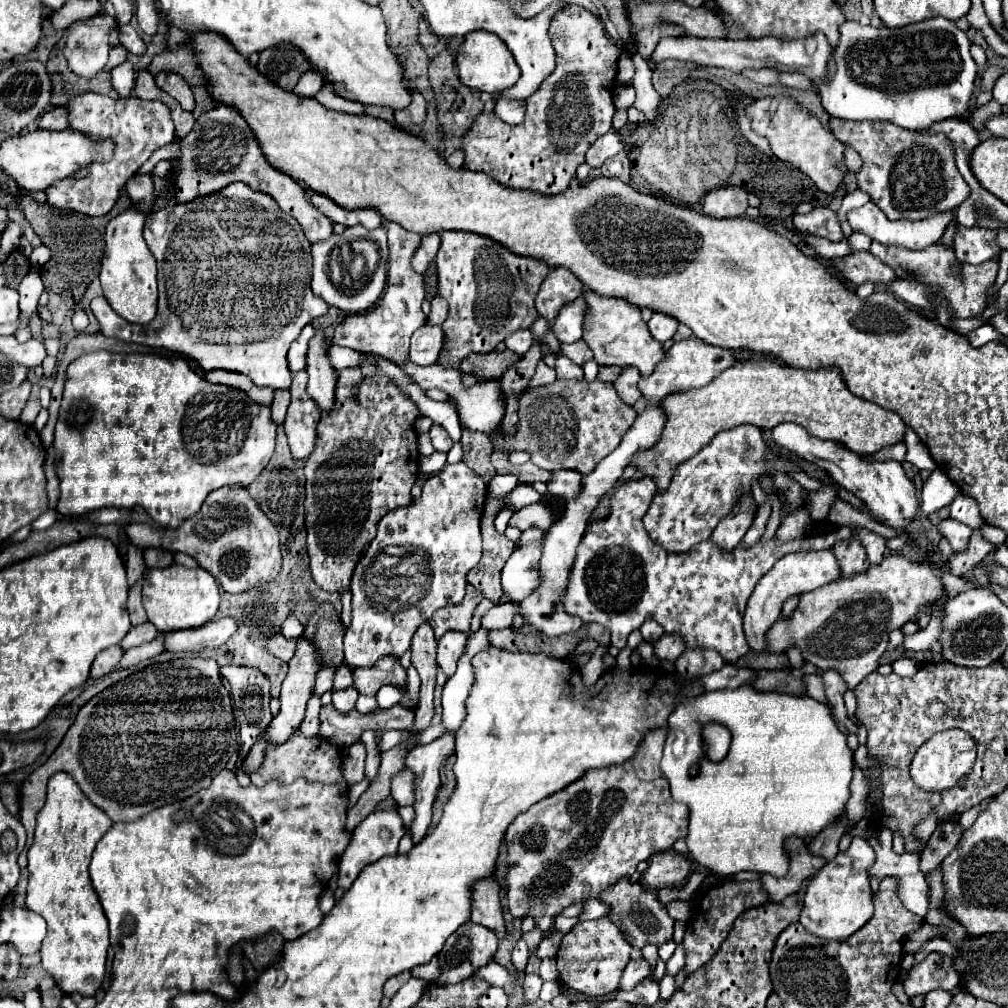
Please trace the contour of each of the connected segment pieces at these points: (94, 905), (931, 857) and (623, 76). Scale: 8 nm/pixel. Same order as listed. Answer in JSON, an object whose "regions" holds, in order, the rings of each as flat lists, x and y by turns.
{"regions":[[[69,773,49,779,47,803,37,815,35,841,29,849,27,907,47,921,47,937,41,945,41,963,65,993,79,991,83,997,95,995,105,979,109,949,109,925,99,897,89,879,89,863,97,841,113,821,93,807]],[[943,821,937,825,937,831,933,833,933,839,929,839,929,847,921,853,921,871,929,873,933,867,937,867,959,843,963,835,963,827,957,821]],[[625,51,625,53,619,57,619,83,621,83,621,85,631,83,633,75,635,75,635,65,633,65,633,61,631,61,631,55]]]}

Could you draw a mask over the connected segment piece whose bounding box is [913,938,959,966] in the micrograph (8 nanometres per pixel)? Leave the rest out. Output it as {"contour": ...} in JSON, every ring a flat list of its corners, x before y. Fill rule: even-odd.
{"contour":[[934,938,923,946,915,955,913,966,920,963,929,953,939,952,949,957,955,957,959,954,958,950,951,945,947,940,941,938]]}

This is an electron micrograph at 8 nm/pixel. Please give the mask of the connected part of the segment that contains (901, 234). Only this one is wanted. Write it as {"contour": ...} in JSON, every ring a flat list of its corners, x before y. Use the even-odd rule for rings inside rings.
{"contour":[[867,203,859,209,851,210,847,214,847,221,853,231,865,233,873,241,879,241,879,243,885,243,885,245,899,245,899,247,907,247,907,249,923,249,923,247,939,243,939,239,943,237,947,225,955,221,955,213,953,211,943,211,943,213,931,215,929,219,917,219,917,221,897,219,897,221,891,221,883,215,883,211,875,203]]}

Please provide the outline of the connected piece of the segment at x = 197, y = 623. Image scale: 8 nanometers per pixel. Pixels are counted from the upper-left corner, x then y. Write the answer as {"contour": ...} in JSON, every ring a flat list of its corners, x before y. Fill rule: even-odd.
{"contour":[[169,565,165,569,149,571,143,581,143,607,149,621,157,627,159,633,193,629,209,623,219,607,219,589,205,569,187,569,183,565]]}

